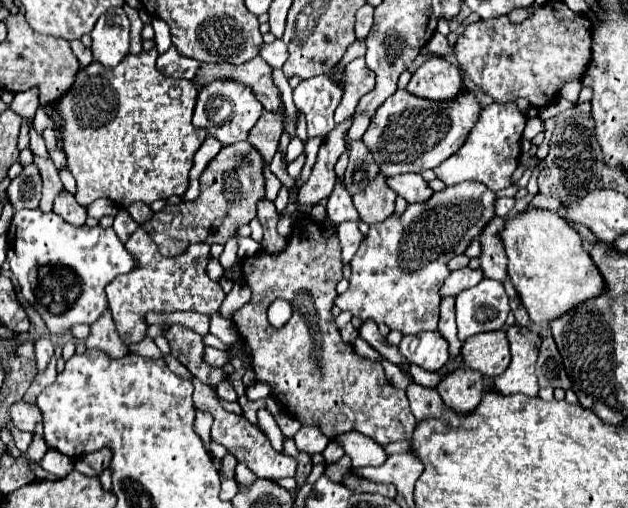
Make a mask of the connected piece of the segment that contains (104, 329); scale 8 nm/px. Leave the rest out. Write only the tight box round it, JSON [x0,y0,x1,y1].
[85,310,127,358]

